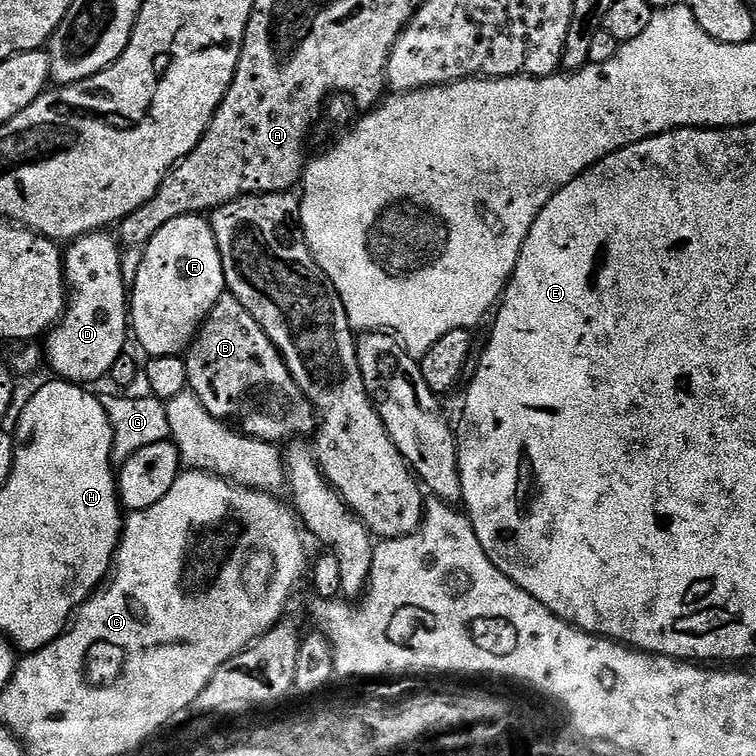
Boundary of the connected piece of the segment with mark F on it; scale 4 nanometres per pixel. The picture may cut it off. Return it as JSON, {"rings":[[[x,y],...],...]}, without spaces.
{"rings":[[[203,215],[174,218],[174,222],[166,222],[166,226],[162,226],[162,230],[158,230],[158,234],[154,234],[154,238],[150,238],[150,242],[143,245],[143,252],[144,257],[141,258],[140,265],[136,268],[136,281],[131,281],[130,284],[130,328],[134,333],[135,343],[137,340],[148,351],[147,355],[149,357],[178,356],[187,353],[188,346],[195,340],[196,333],[200,331],[204,319],[208,317],[212,307],[220,301],[222,294],[226,291],[224,271],[222,270],[222,254],[218,250],[218,242],[214,238],[211,223]]]}

